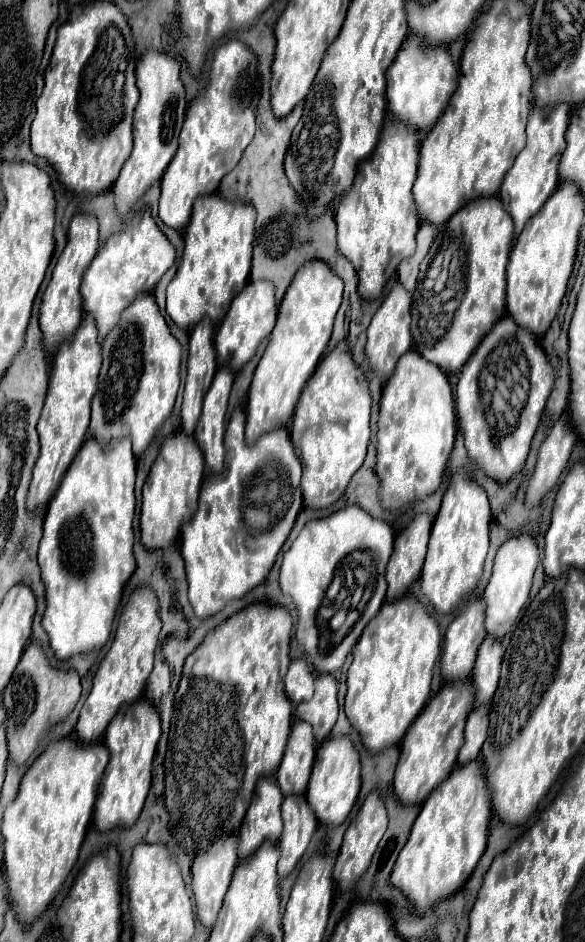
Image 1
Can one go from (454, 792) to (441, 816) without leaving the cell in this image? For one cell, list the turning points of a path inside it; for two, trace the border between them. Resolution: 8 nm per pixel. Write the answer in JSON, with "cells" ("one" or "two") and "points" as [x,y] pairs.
{"cells":"one","points":[[441,803]]}

